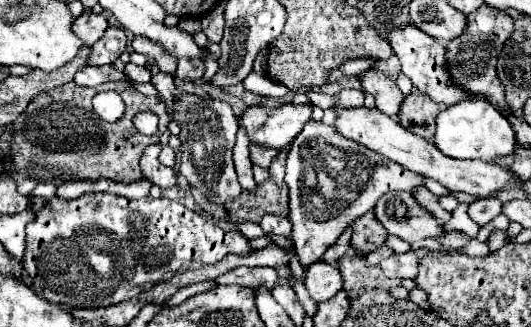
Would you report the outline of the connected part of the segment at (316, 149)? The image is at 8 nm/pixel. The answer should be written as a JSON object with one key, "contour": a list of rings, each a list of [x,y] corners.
{"contour":[[[308,120],[290,144],[284,180],[290,190],[290,238],[304,268],[320,260],[326,248],[338,240],[348,224],[372,210],[380,196],[394,190],[412,194],[416,188],[424,186],[422,174],[412,174],[412,170],[404,170],[398,162],[390,162],[382,154],[338,136],[334,126],[324,126],[314,120]]]}

